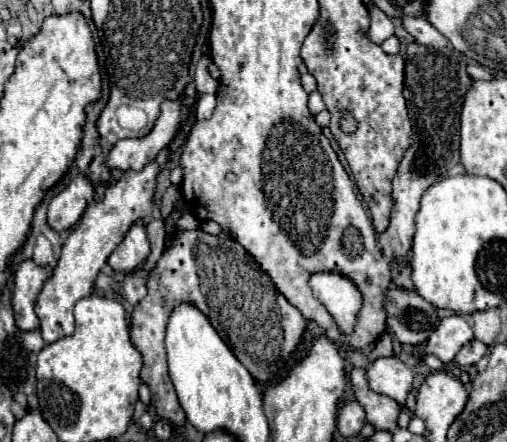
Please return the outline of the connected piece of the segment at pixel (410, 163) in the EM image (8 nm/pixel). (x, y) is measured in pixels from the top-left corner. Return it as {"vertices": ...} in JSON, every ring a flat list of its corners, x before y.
{"vertices":[[411,44,407,48,405,100,409,118,413,122,413,144,405,152,401,166,393,178,391,222,377,240,381,252,391,260,405,258,405,254,411,250,415,234,415,214,419,210,423,192,459,164,459,110,463,108,463,94,467,94,473,82,465,68,467,64,461,52,453,48,435,50,431,46,417,44]]}

